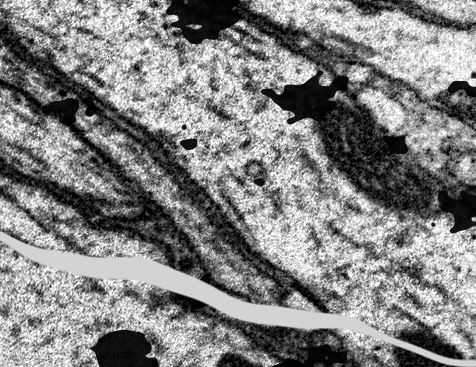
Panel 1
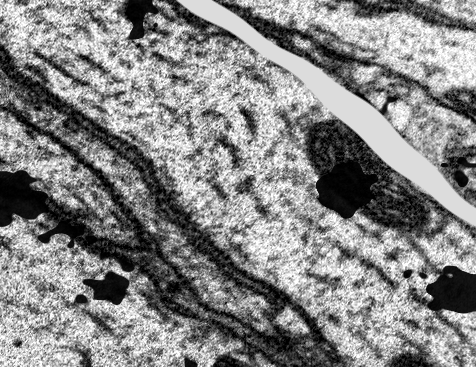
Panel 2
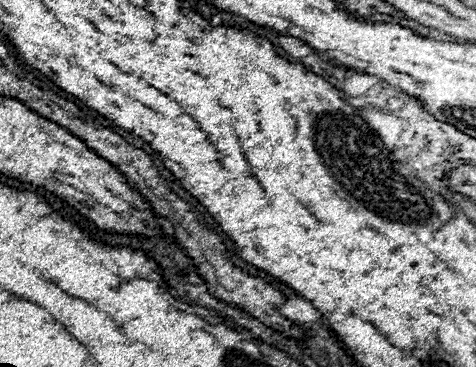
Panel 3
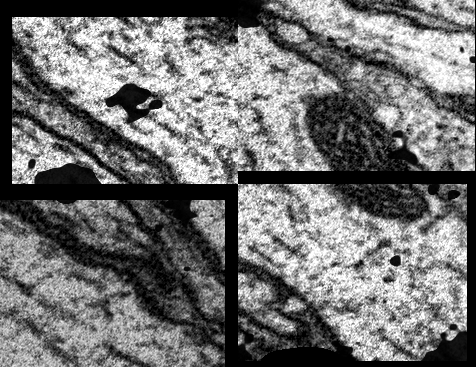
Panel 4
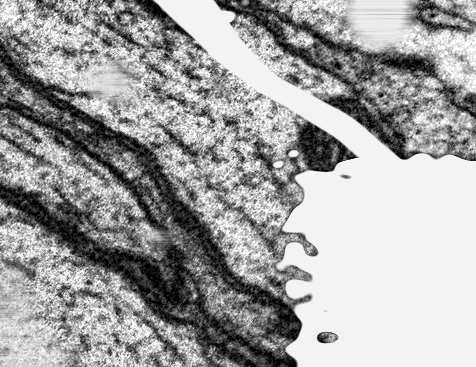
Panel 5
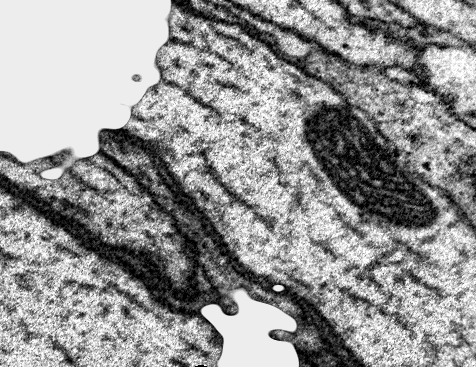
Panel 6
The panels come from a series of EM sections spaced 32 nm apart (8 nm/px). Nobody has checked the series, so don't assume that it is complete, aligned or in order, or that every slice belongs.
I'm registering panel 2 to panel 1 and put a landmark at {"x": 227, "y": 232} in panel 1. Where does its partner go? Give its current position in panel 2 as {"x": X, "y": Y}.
{"x": 215, "y": 256}

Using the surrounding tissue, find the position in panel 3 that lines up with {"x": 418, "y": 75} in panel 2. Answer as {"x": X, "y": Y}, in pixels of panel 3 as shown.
{"x": 409, "y": 89}

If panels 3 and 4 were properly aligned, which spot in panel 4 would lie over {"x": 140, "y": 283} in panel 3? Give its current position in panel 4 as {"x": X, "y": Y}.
{"x": 127, "y": 299}

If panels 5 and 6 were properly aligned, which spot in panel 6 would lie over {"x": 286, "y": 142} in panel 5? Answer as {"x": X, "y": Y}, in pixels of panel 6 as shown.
{"x": 292, "y": 134}

